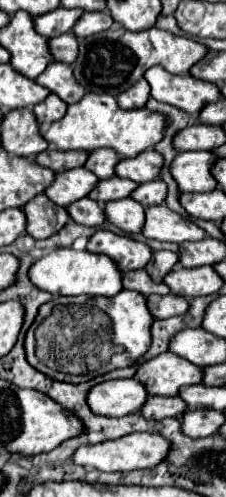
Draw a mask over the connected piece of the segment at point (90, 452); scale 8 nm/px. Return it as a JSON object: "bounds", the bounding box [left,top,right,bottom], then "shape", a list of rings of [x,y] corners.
{"bounds":[73,433,171,473],"shape":[[[131,433],[121,439],[105,441],[99,445],[85,445],[79,447],[77,453],[73,455],[73,461],[77,465],[83,465],[87,469],[99,469],[99,471],[121,471],[129,473],[135,469],[149,469],[155,467],[157,463],[163,463],[171,451],[171,441],[165,439],[159,433]]]}

